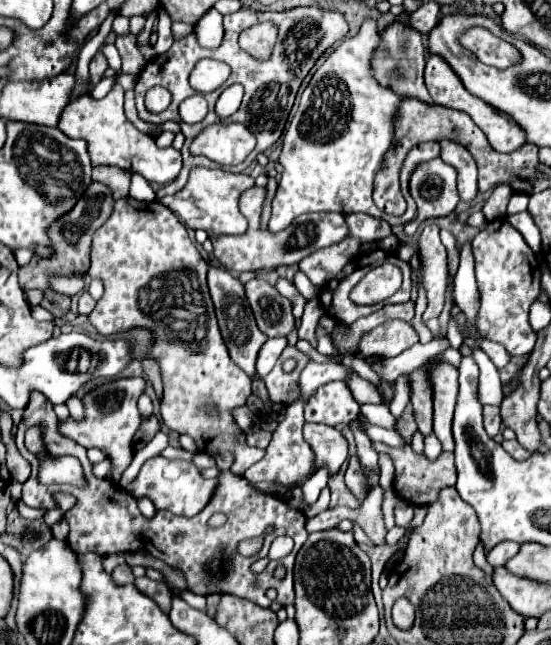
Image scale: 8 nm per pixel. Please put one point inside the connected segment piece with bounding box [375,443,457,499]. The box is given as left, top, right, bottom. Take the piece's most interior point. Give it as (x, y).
(416, 477)

